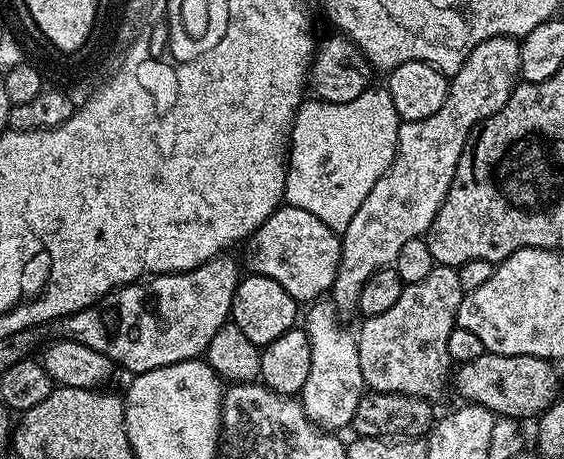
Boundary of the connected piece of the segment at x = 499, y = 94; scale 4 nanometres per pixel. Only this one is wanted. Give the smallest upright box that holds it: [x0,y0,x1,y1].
[331,37,521,314]

